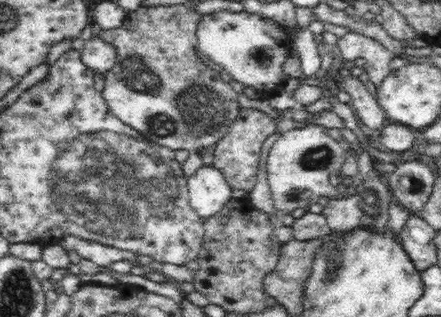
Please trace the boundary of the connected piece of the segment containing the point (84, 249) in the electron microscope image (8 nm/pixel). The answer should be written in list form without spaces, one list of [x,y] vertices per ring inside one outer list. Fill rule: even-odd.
[[[73,235],[63,236],[59,242],[64,249],[76,251],[82,258],[96,262],[104,268],[110,267],[115,261],[134,262],[136,253],[115,247],[108,247],[100,243],[83,240]]]

